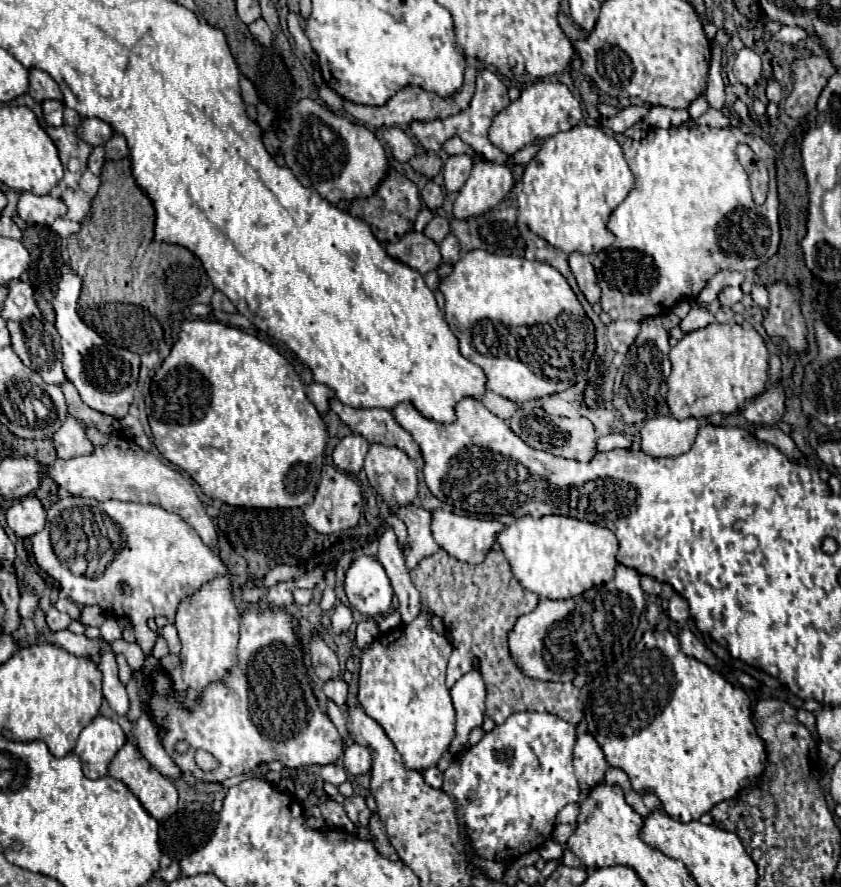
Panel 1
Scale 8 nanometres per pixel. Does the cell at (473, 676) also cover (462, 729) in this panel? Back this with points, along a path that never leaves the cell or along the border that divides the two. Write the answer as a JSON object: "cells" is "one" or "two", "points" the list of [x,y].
{"cells":"one","points":[[464,698],[461,718]]}

